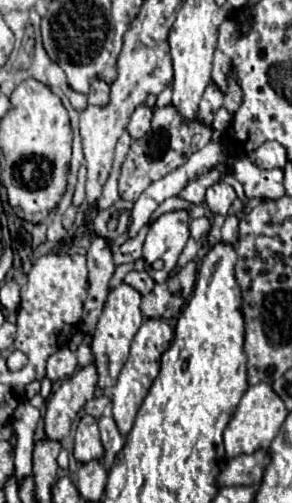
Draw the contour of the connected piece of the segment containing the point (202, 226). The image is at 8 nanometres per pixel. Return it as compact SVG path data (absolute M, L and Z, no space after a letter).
M200 217L190 222L190 236L195 240L205 238L211 230L211 224L208 218Z

